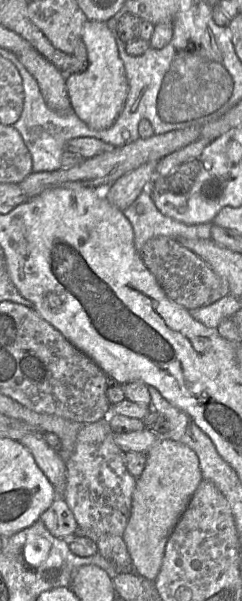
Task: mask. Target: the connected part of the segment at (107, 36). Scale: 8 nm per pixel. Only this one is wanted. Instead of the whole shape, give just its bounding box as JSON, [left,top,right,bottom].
[65,19,128,129]

